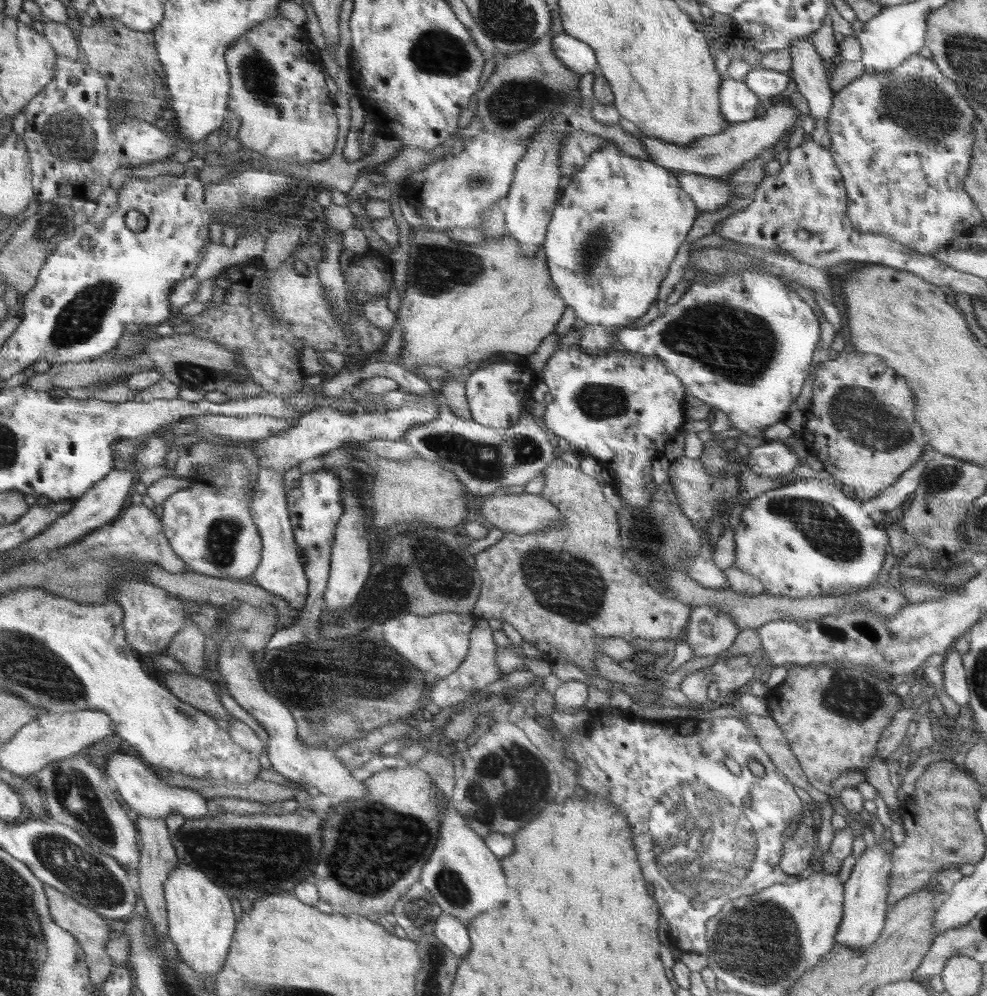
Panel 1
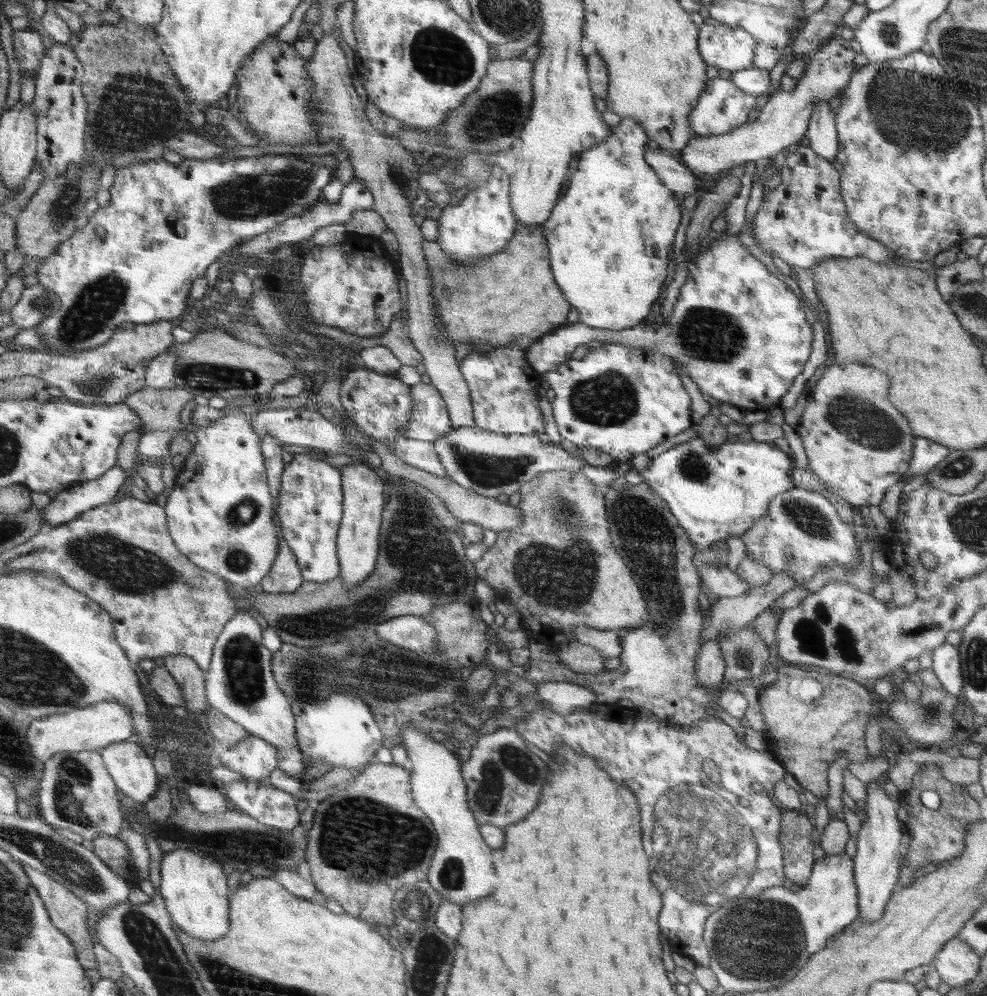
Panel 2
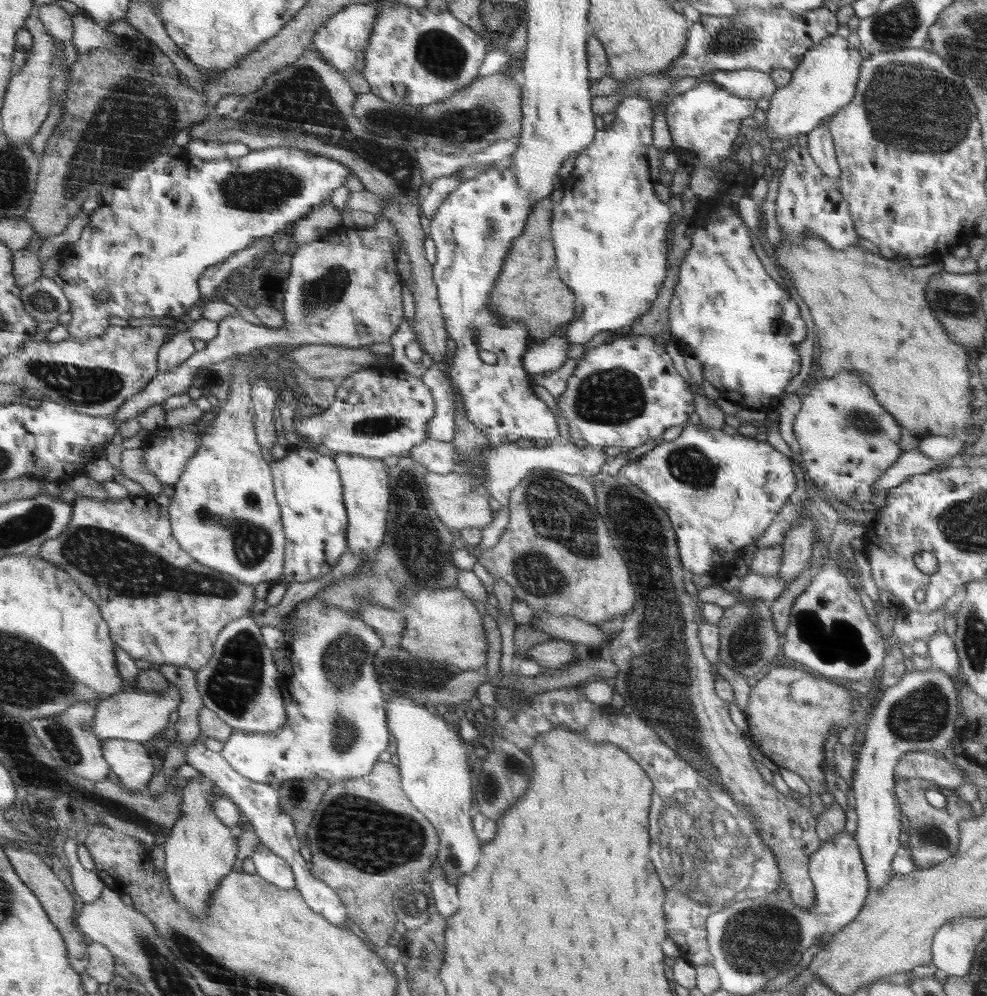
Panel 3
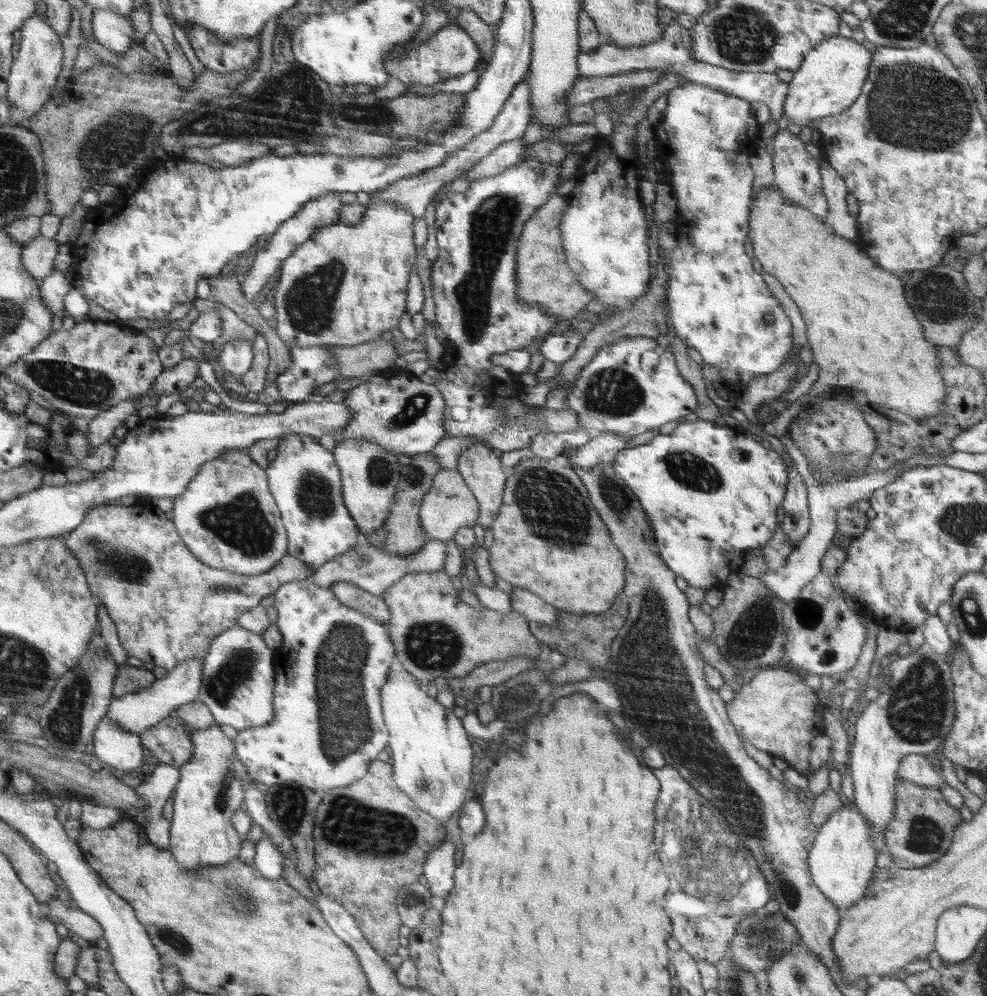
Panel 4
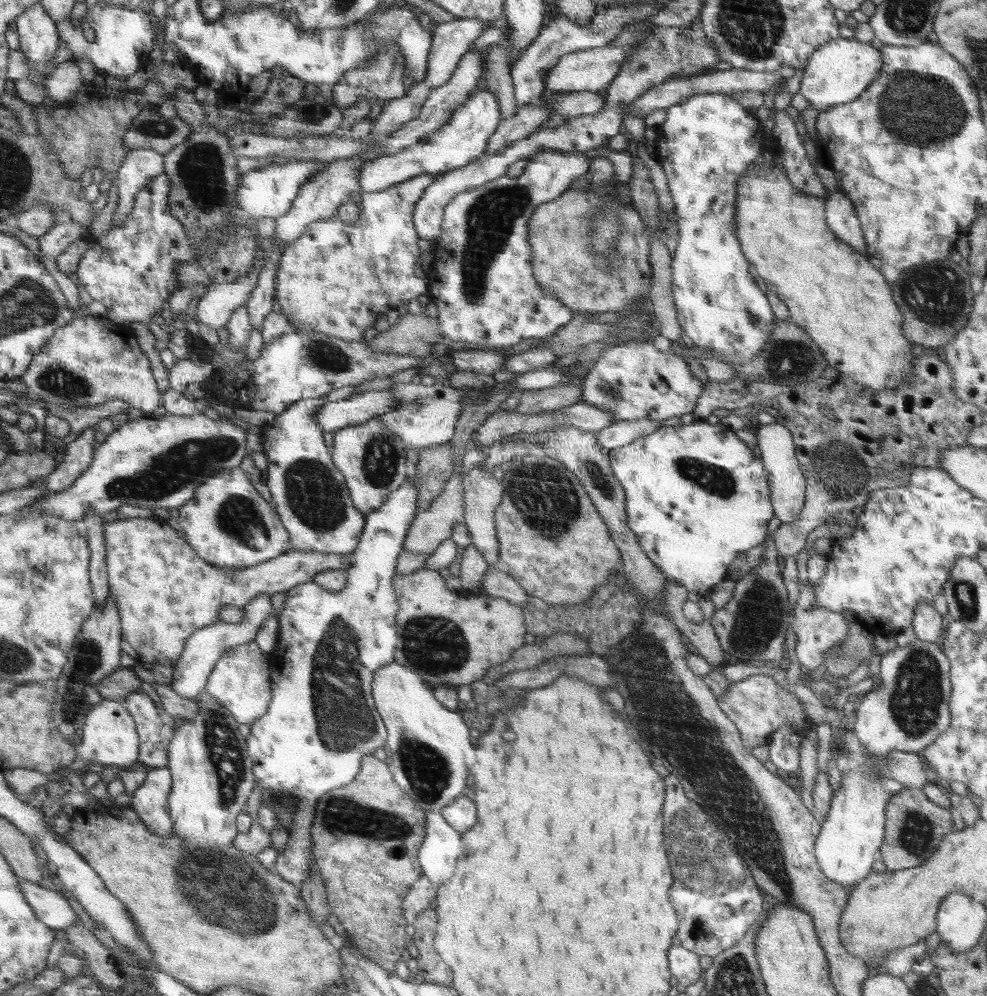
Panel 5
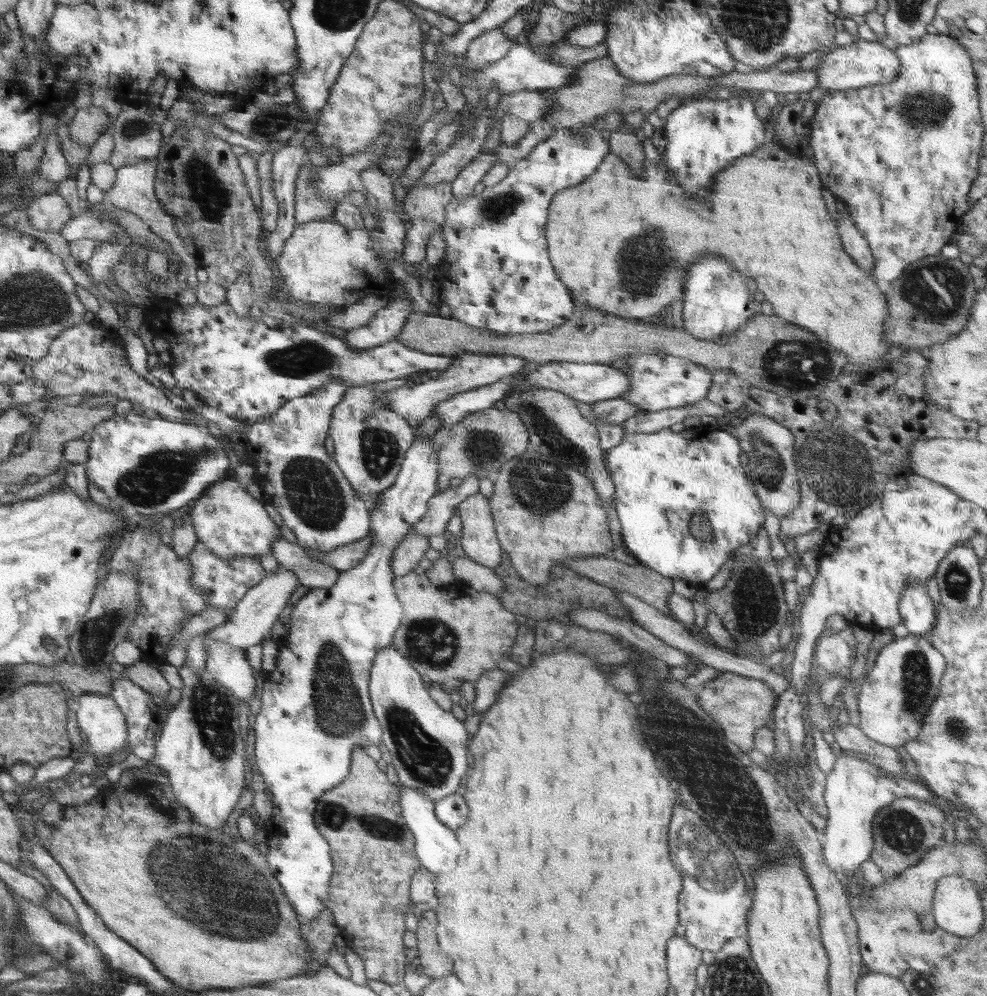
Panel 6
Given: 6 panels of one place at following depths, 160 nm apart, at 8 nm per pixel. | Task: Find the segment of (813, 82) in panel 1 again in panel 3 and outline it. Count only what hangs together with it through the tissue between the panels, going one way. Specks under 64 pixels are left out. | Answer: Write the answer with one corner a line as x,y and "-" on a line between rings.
820,124
814,130
807,133
808,153
814,160
814,163
826,177
832,178
834,183
838,184
840,177
839,165
834,150
834,141
832,135
826,126

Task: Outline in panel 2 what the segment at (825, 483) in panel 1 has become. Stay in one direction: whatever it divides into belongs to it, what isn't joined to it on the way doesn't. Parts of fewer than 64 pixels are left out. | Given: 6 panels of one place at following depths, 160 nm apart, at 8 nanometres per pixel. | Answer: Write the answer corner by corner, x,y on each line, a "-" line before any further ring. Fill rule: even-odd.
919,437
915,440
913,457
909,462
909,469
906,472
906,480
909,481
918,474
927,474
949,453
946,446
932,442
928,438
-
794,486
788,492
777,494
770,501
768,512
763,518
740,536
746,546
746,557
752,557
758,562
763,560
763,563
771,568
773,576
780,571
790,573
795,580
795,586
804,585
803,583
809,581
816,570
830,562
838,562
843,567
854,565
858,568
861,563
861,541
856,537
861,532
854,529
849,522
842,522
836,509
834,504
817,491

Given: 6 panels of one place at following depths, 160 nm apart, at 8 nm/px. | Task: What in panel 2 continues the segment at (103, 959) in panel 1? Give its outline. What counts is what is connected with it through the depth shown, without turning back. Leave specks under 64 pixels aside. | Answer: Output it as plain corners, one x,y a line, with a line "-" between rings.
21,863
21,866
26,871
28,878
31,879
31,885
38,891
39,897
46,903
48,914
51,914
51,922
71,939
75,950
78,952
78,961
84,968
97,968
98,959
94,953
94,940
92,940
90,930
86,928
88,926
88,922
86,922
86,918
88,918
88,904
79,899
68,888
58,884
58,881
51,876
24,863

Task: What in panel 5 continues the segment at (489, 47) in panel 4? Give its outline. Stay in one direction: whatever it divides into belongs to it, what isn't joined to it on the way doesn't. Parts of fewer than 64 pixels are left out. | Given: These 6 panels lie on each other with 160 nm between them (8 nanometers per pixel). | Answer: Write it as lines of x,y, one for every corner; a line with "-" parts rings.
496,45
485,50
485,54
482,84
498,98
502,118
510,118
517,111
517,102
511,77
511,66
508,63
508,53
504,47

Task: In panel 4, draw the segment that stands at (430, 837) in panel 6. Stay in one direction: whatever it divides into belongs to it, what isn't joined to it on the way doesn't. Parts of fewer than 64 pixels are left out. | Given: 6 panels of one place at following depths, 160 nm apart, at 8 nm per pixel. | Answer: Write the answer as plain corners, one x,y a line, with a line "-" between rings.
448,839
439,842
439,845
428,853
424,865
424,878
428,880
432,896
439,896
445,900
446,894
452,890
454,886
452,878
456,868
455,854
456,845

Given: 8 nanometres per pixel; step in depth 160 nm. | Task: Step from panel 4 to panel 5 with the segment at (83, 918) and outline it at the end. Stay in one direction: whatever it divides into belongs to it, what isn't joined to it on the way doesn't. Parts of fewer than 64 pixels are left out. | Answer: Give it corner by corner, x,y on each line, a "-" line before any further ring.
20,879
19,886
35,911
36,918
47,926
63,929
80,922
70,903
57,891
46,889
26,879

